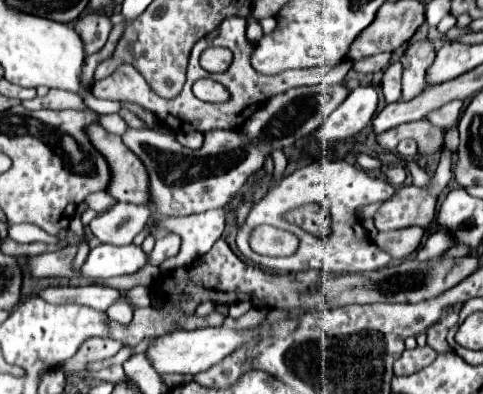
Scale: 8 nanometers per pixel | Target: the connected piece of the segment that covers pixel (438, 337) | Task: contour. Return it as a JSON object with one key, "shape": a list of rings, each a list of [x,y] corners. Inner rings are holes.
{"shape":[[[444,315],[438,323],[434,323],[432,327],[428,327],[428,331],[426,331],[428,345],[430,345],[434,351],[438,351],[438,353],[450,351],[450,347],[448,347],[448,343],[446,343],[446,333],[448,333],[448,329],[450,329],[452,325],[456,325],[456,323],[458,323],[458,317],[456,317],[456,315]]]}

